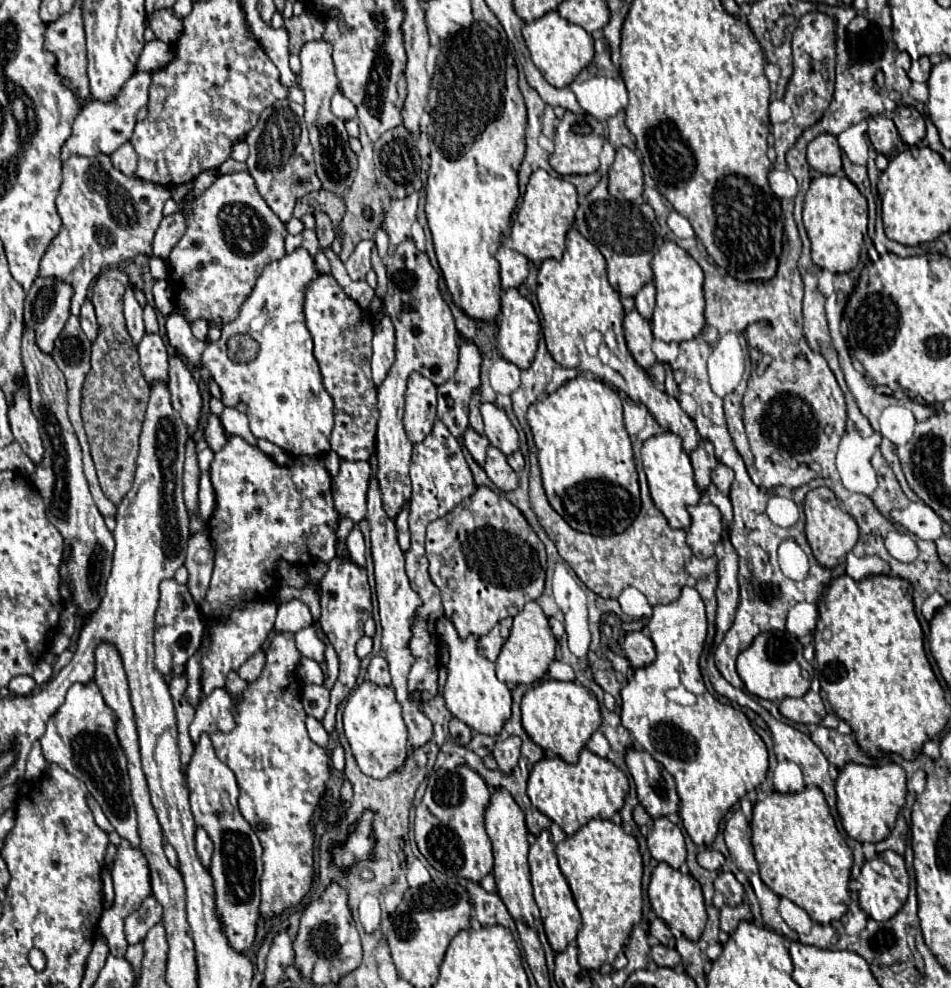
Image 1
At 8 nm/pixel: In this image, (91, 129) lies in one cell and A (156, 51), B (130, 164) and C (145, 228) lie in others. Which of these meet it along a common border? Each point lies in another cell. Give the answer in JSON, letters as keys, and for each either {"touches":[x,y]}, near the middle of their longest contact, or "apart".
{"A":{"touches":[144,71]},"B":{"touches":[118,146]},"C":{"touches":[85,155]}}

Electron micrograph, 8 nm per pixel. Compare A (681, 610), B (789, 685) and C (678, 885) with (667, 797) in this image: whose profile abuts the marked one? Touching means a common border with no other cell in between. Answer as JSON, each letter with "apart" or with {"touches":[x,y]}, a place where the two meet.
{"A":{"touches":[665,770]},"B":"apart","C":"apart"}

